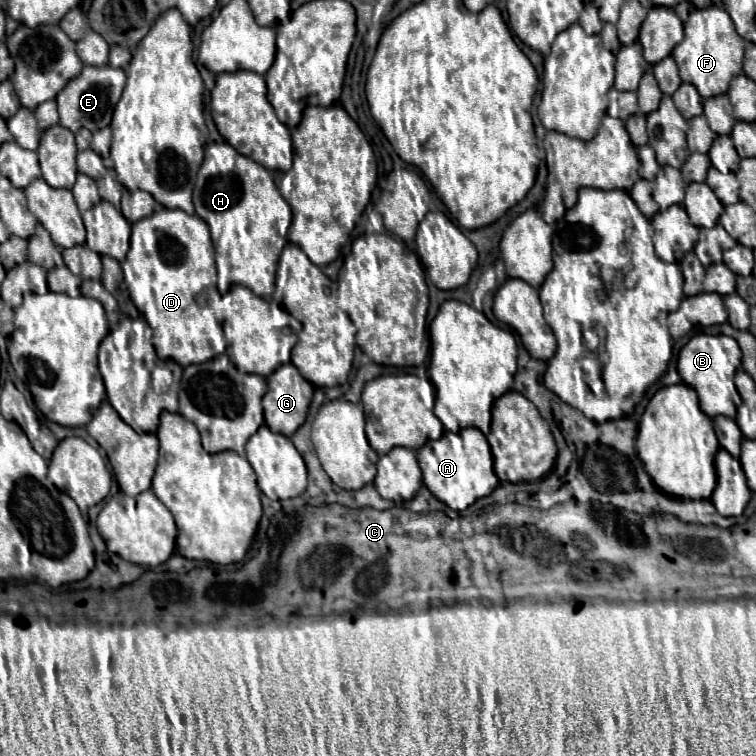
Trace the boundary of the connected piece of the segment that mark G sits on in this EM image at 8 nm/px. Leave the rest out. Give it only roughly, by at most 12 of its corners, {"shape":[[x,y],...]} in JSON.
{"shape":[[293,363],[267,377],[265,423],[291,437],[305,423],[313,385]]}

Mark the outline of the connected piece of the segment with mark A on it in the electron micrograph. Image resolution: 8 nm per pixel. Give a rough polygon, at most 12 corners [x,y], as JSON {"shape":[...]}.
{"shape":[[475,427],[417,451],[425,487],[463,511],[499,479]]}

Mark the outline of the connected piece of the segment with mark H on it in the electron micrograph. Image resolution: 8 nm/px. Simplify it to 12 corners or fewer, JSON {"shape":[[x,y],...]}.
{"shape":[[209,143],[193,189],[219,289],[269,299],[291,207],[271,173]]}

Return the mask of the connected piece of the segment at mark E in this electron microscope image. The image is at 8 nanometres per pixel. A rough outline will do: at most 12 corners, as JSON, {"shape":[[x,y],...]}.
{"shape":[[85,65],[57,95],[59,125],[103,129],[125,71]]}

